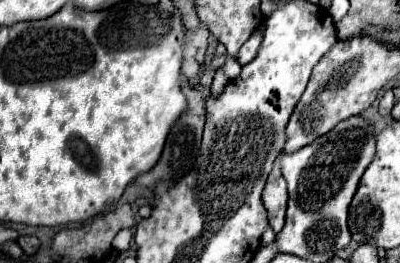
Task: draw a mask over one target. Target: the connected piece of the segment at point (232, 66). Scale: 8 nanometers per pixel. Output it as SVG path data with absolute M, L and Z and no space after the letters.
M227 55L227 59L221 68L230 80L236 79L241 72L241 65L230 55Z

